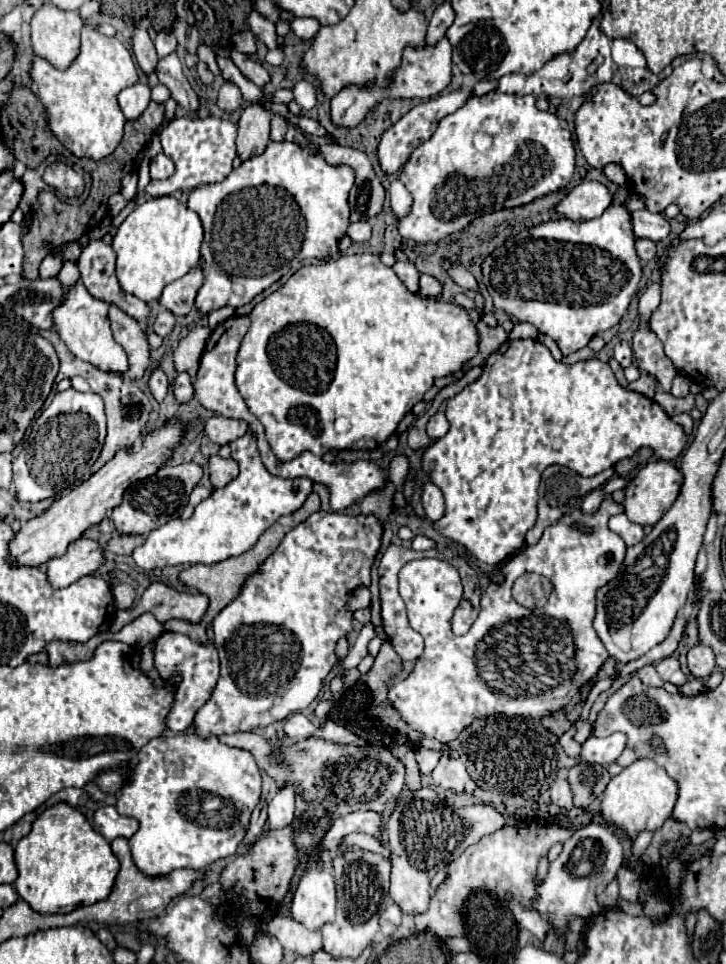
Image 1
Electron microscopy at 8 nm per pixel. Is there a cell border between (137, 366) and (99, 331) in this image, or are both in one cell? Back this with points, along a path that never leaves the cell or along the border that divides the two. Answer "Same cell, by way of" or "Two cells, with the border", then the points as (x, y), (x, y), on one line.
Two cells, with the border (110, 305), (108, 317), (113, 338), (117, 344), (120, 344), (125, 349), (129, 361), (128, 370), (122, 376)

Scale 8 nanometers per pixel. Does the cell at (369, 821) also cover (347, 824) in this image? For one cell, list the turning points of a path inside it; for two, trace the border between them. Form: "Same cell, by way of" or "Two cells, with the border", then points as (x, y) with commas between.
Same cell, by way of (358, 819)

